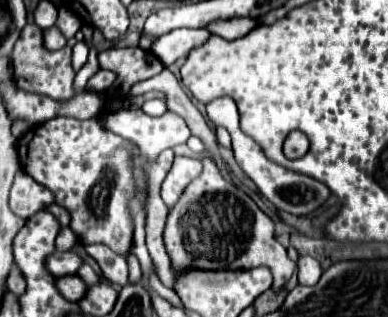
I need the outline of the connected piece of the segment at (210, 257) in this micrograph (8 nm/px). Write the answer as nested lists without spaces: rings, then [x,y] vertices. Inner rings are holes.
[[[203,160],[201,176],[195,178],[191,186],[185,188],[183,196],[169,212],[165,232],[163,232],[163,242],[173,266],[179,266],[179,270],[185,270],[187,266],[197,266],[203,270],[249,270],[255,266],[269,266],[275,280],[273,288],[283,288],[283,284],[291,278],[291,274],[297,268],[297,262],[293,262],[287,256],[287,250],[281,244],[277,244],[273,236],[271,218],[263,214],[259,206],[241,188],[225,180],[213,160]]]

